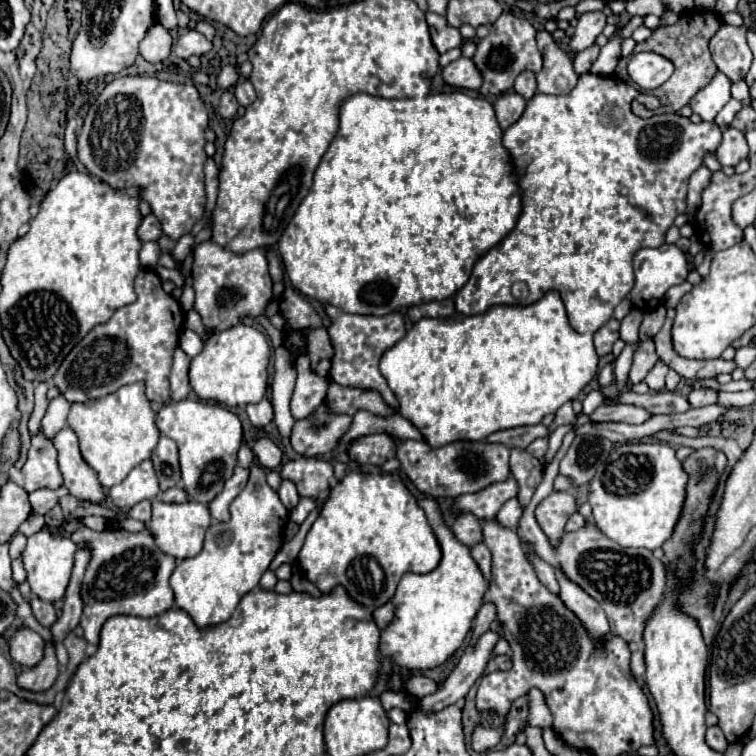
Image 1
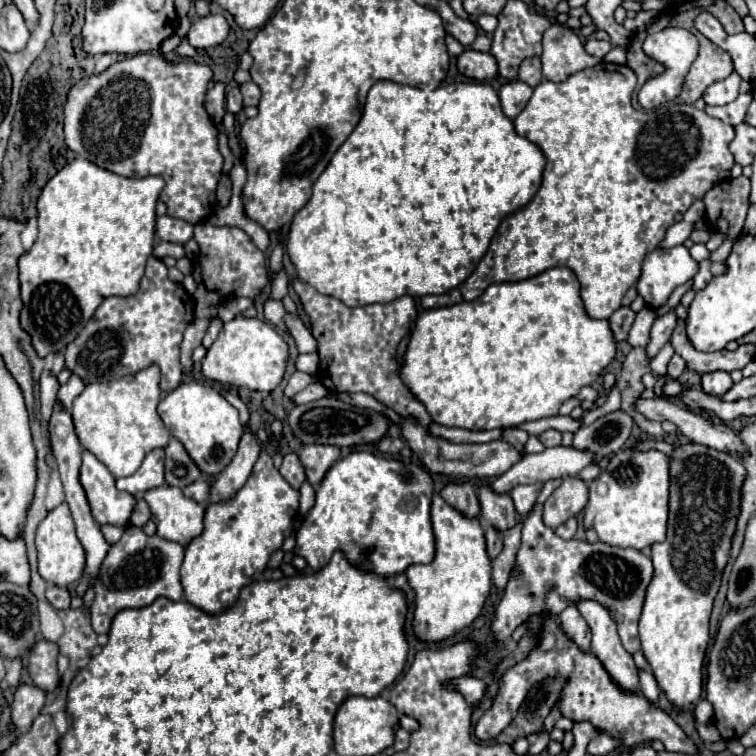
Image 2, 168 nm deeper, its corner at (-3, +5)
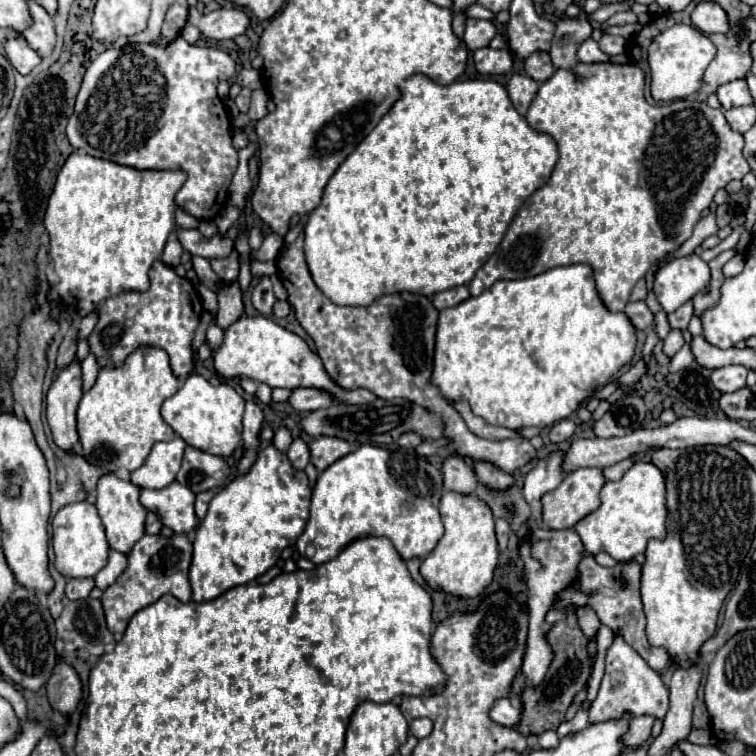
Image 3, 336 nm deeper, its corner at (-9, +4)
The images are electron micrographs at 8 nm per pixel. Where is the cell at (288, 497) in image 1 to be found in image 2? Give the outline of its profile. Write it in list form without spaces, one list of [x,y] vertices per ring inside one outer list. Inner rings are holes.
[[[286,453],[286,455],[284,455],[280,473],[282,473],[282,477],[284,477],[294,489],[300,489],[300,485],[302,485],[304,479],[306,479],[304,467],[300,465],[300,459],[298,459],[296,453]]]

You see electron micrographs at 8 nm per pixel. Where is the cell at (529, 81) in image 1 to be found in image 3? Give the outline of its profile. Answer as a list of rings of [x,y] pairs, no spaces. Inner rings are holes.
[[[534,52],[530,58],[526,58],[524,72],[540,84],[546,82],[554,74],[554,66],[550,62],[548,52]]]

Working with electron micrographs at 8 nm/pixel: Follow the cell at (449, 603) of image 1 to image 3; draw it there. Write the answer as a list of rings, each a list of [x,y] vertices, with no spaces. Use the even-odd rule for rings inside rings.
[[[446,492],[440,500],[440,516],[444,522],[444,536],[434,552],[422,560],[420,574],[432,590],[442,590],[458,598],[476,598],[484,588],[490,586],[498,564],[492,510],[474,494],[462,496]]]

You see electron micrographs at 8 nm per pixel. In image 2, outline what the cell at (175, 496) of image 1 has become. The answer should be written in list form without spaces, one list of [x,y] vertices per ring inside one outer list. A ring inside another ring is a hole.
[[[204,479],[194,481],[192,485],[188,485],[188,487],[184,489],[184,495],[190,497],[190,499],[194,499],[194,501],[198,501],[200,505],[208,499],[208,493],[210,493],[210,487],[208,487],[208,483],[206,483]]]

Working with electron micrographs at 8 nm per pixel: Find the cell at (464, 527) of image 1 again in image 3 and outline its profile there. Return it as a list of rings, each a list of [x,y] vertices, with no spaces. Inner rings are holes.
[[[446,458],[442,472],[444,472],[444,490],[468,496],[478,486],[474,470],[462,458]]]

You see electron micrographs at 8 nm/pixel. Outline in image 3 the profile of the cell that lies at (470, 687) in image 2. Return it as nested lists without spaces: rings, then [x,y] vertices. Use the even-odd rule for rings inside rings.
[[[498,698],[490,708],[490,718],[502,726],[514,726],[520,718],[520,710],[516,710],[508,698]]]

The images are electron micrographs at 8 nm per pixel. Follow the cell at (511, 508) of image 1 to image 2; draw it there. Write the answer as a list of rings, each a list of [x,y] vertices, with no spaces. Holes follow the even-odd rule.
[[[534,483],[534,485],[516,485],[512,489],[512,499],[514,499],[514,507],[518,513],[528,513],[534,503],[536,503],[536,497],[540,495],[540,489],[542,489],[542,483]]]

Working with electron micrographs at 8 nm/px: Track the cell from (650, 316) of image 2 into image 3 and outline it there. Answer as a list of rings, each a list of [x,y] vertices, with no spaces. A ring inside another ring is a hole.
[[[660,310],[654,314],[654,332],[658,334],[660,340],[666,338],[666,334],[670,332],[670,326],[668,326],[668,320],[666,320],[666,314]]]

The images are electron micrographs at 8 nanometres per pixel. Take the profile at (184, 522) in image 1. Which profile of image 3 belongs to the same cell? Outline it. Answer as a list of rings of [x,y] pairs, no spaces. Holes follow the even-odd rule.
[[[172,482],[162,490],[142,490],[140,502],[146,508],[156,508],[160,522],[174,534],[188,534],[198,528],[194,512],[194,492],[180,482]]]

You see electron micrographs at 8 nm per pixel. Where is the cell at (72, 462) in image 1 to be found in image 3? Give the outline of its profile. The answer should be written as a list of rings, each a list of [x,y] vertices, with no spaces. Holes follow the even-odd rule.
[[[104,474],[98,480],[96,486],[96,510],[102,520],[102,526],[106,530],[106,538],[110,548],[128,554],[130,546],[144,534],[144,518],[146,518],[146,508],[140,504],[140,488],[134,486],[128,480],[120,480],[116,474]]]

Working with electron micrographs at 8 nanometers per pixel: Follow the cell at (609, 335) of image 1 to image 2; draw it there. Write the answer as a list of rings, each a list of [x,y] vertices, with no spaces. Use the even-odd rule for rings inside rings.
[[[620,307],[612,313],[612,317],[608,321],[610,321],[616,341],[624,341],[628,337],[628,331],[630,331],[634,319],[636,319],[636,313],[630,307]]]

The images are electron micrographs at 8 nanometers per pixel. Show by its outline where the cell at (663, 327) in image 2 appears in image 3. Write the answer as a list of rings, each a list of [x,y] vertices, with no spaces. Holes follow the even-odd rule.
[[[688,300],[688,302],[682,304],[678,310],[674,310],[674,312],[668,314],[670,328],[672,328],[672,330],[682,330],[682,328],[686,328],[692,316],[694,316],[694,304],[692,304],[692,300]]]

